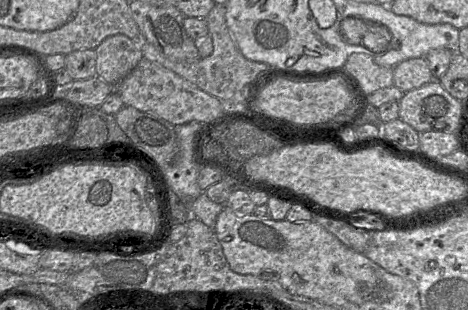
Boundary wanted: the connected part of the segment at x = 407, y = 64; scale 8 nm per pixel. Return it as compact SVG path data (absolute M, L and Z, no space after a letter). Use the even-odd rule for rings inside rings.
M425 57L404 60L393 67L394 85L404 92L432 81L433 74Z

